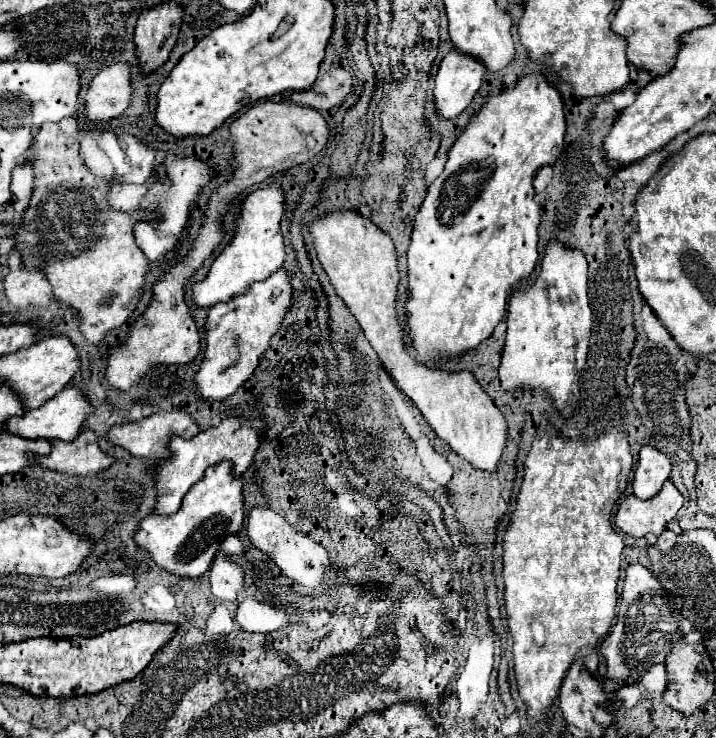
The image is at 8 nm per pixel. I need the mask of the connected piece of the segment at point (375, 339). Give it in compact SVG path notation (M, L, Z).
M332 212L326 218L314 222L310 226L312 236L314 236L314 246L318 252L318 260L326 274L330 276L330 282L334 284L338 296L346 302L350 312L356 316L360 322L364 336L372 344L374 352L378 354L382 366L390 374L396 386L416 404L416 408L422 412L426 422L432 426L432 430L450 444L450 448L466 458L474 468L486 470L486 472L496 472L500 456L506 446L506 420L498 408L494 408L492 398L480 388L478 380L472 376L472 372L462 370L462 372L448 372L442 368L430 368L422 362L418 362L410 352L406 350L406 342L402 340L402 326L398 322L398 312L396 312L396 290L400 282L398 266L396 266L396 250L388 234L384 234L372 220L356 214L356 212Z

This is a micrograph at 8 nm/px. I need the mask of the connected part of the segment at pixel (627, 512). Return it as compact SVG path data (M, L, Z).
M666 480L662 490L650 500L640 500L634 494L624 498L616 512L616 526L624 534L636 538L642 538L646 534L662 534L666 530L666 524L676 518L682 502L682 494L670 480Z

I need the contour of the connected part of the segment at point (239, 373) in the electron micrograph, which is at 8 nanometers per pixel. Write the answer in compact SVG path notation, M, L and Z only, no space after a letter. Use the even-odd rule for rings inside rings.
M280 268L276 274L272 274L270 278L266 278L264 282L254 282L250 284L250 288L242 294L232 296L232 300L228 302L220 302L214 304L208 312L206 318L206 350L204 350L204 360L200 370L196 372L196 384L202 392L204 398L212 398L212 400L224 400L230 394L234 394L256 370L260 356L266 352L266 348L270 346L270 338L280 330L286 312L292 308L294 298L292 298L292 284L290 284L290 276L284 268Z

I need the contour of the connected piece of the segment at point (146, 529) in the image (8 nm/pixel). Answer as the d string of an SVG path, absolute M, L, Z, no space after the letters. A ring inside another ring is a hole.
M222 460L206 470L204 478L190 488L178 512L170 516L150 514L140 522L140 530L134 534L134 540L140 548L146 548L152 560L174 572L178 576L200 576L204 574L220 544L230 536L242 530L244 524L244 496L242 496L242 478L232 474L232 464Z

